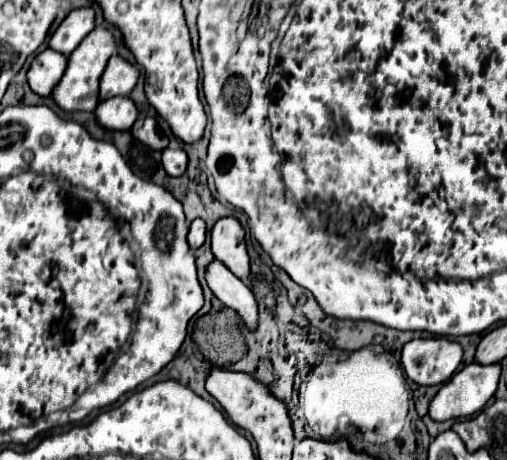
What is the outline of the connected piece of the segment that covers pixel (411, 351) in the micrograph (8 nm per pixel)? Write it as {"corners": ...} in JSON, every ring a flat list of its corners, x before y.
{"corners":[[419,338,403,346,405,374,421,386,443,384,453,376,463,356,463,348,447,338]]}

